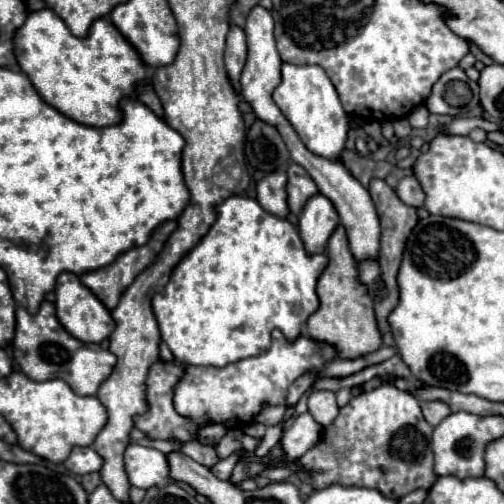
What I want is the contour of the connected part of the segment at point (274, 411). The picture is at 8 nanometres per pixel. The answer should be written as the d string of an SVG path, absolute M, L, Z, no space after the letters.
M264 403L262 409L260 409L260 413L254 419L258 419L264 425L276 425L276 423L282 421L282 417L284 417L284 405L276 405L274 407L274 405Z

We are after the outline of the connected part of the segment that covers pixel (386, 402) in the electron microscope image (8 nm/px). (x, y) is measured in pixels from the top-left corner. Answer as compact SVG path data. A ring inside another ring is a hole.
M380 385L352 397L324 429L320 443L300 457L300 465L314 471L312 487L316 489L330 483L358 485L380 489L384 495L400 499L414 489L428 489L436 481L430 427L412 393L404 393L394 385Z

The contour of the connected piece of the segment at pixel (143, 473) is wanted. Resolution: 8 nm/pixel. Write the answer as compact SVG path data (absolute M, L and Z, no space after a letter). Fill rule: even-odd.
M130 443L124 451L124 465L130 485L134 487L164 487L172 481L166 455L154 447Z

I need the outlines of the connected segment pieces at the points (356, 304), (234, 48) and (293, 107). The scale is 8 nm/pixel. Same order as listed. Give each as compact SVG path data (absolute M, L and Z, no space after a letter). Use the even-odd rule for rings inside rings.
M340 225L330 237L326 247L328 267L318 279L316 293L320 297L320 307L308 319L308 337L320 343L336 347L340 359L358 359L382 347L382 335L374 317L374 299L368 295L366 285L360 285L356 277L356 259L350 251L348 237Z
M230 25L228 37L226 37L226 53L224 53L224 63L226 63L226 71L234 83L236 89L240 89L240 73L244 69L244 61L246 61L246 39L244 39L244 31L236 25Z
M282 65L282 83L274 91L274 101L292 123L300 141L318 157L340 161L348 139L348 115L342 111L336 87L318 65Z

